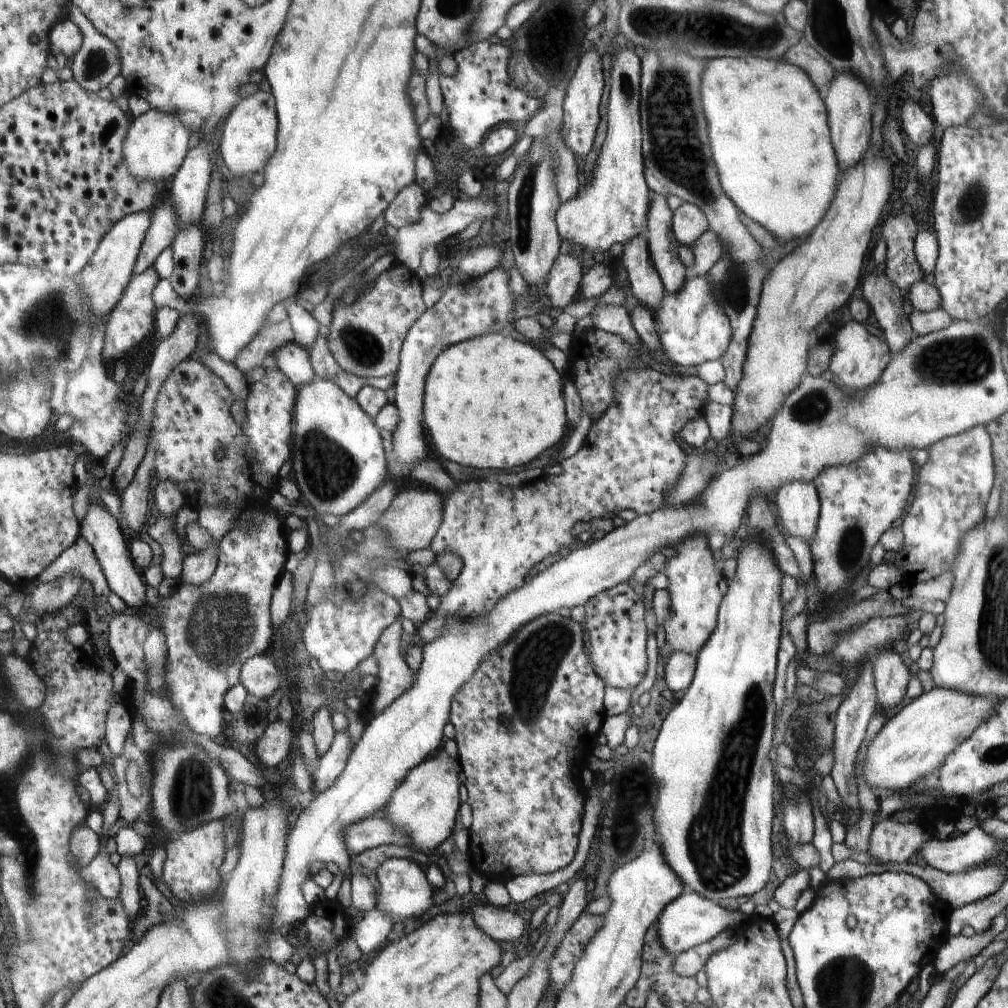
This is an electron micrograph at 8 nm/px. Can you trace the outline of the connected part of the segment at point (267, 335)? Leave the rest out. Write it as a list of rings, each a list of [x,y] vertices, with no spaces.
[[[288,319],[279,323],[268,323],[259,330],[259,334],[243,349],[236,358],[236,366],[248,379],[252,379],[261,370],[262,362],[272,355],[276,348],[294,341],[294,332]]]

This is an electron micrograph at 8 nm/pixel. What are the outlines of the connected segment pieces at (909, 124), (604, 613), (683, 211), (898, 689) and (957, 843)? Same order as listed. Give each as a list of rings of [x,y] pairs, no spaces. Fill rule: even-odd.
[[[908,100],[902,107],[900,126],[906,130],[906,134],[912,138],[912,142],[928,142],[934,132],[932,118],[914,100]]]
[[[627,582],[607,589],[591,597],[584,603],[586,615],[584,626],[588,628],[588,650],[591,650],[592,666],[599,673],[600,678],[612,688],[633,691],[638,684],[643,684],[649,669],[647,644],[649,641],[646,620],[644,620],[645,606],[638,600],[636,592]]]
[[[684,201],[673,211],[672,230],[681,246],[693,247],[709,228],[707,214],[699,206]]]
[[[882,650],[877,655],[873,663],[873,678],[877,702],[885,713],[891,714],[905,704],[910,676],[909,667],[894,650]]]
[[[981,827],[970,828],[967,833],[954,838],[938,839],[932,836],[920,848],[928,866],[948,873],[960,873],[982,866],[1000,850],[998,839]]]

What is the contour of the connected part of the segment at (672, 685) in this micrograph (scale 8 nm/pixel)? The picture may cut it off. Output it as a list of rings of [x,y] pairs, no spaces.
[[[673,652],[665,666],[665,681],[667,687],[681,699],[692,682],[696,657],[686,652]]]

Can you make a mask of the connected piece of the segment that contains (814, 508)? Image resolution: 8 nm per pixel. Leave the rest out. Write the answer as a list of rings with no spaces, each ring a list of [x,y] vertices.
[[[814,481],[788,482],[776,492],[776,506],[778,506],[777,523],[785,537],[804,538],[808,544],[815,540],[820,520],[821,499],[816,492]]]

